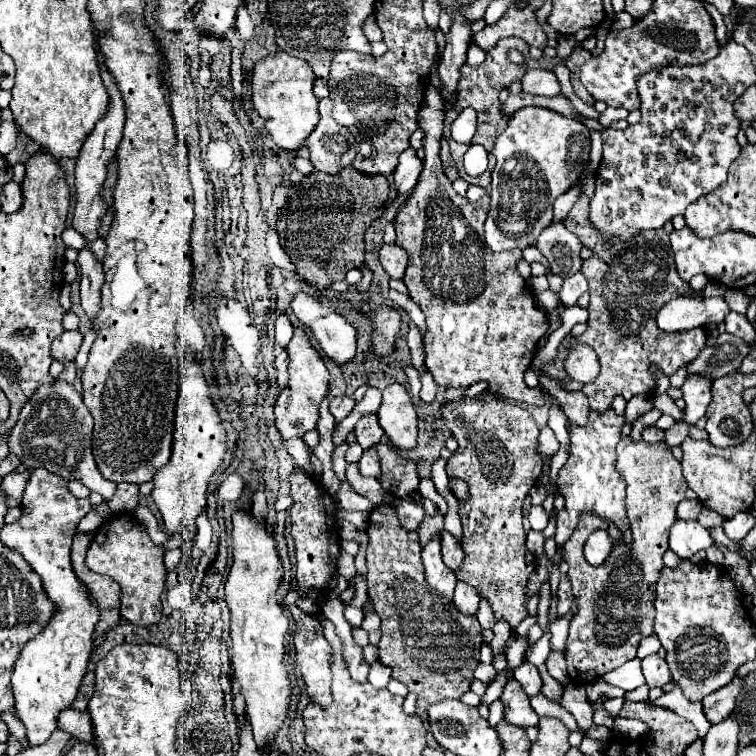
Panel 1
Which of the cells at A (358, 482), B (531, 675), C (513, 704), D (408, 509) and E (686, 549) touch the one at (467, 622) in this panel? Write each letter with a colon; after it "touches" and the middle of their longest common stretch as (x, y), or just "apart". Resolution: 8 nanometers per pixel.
A: touches (383, 503)
B: apart
C: apart
D: touches (398, 519)
E: apart

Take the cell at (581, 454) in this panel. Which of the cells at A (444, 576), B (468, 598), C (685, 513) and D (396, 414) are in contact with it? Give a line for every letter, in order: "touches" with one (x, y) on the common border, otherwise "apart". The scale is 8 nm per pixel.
A: apart
B: apart
C: apart
D: apart

